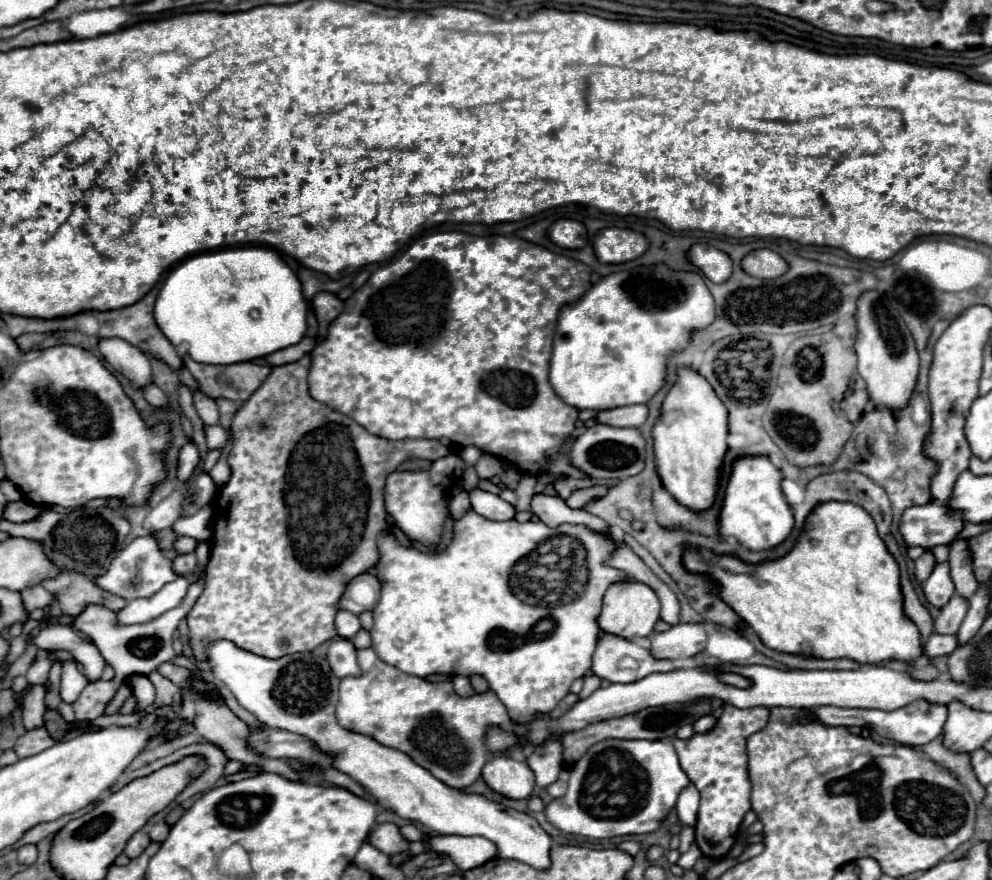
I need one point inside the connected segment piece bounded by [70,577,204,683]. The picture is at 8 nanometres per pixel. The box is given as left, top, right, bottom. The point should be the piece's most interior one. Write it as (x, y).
(140, 649)

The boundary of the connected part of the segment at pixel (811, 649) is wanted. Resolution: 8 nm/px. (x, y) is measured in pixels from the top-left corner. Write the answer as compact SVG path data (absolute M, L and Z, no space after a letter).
M840 501L820 505L820 509L808 517L806 531L800 535L796 547L782 559L748 565L730 555L718 557L710 551L688 549L684 565L688 565L692 573L712 573L712 577L724 585L724 601L728 601L746 625L758 633L762 643L774 651L820 659L846 657L862 665L886 665L890 661L906 665L924 653L920 631L904 613L900 567L880 539L872 517L860 509L860 505Z

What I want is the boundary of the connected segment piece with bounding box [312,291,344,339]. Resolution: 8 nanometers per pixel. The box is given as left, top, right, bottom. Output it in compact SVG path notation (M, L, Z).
M320 291L320 293L314 295L312 305L314 305L316 317L318 317L318 321L320 321L320 331L318 331L318 339L320 339L320 337L324 337L328 323L344 309L344 301L338 299L334 293Z

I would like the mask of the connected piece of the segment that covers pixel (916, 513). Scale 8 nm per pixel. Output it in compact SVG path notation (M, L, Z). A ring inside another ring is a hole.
M920 505L906 509L900 523L900 533L908 547L920 545L924 549L936 545L950 545L964 527L962 511L952 511L946 505Z

